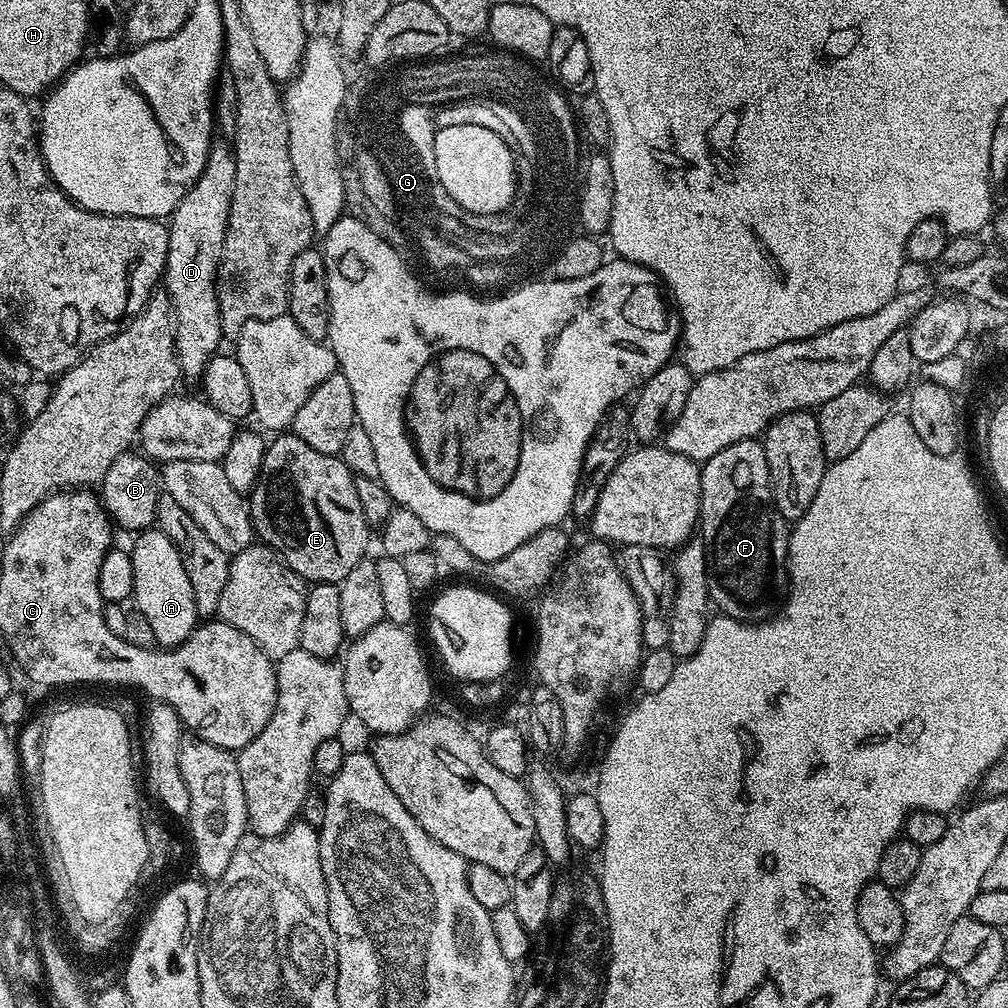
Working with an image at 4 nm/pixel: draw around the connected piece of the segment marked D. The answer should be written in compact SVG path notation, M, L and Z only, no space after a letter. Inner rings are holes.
M213 143L202 174L189 186L182 202L178 202L178 206L166 220L168 257L164 263L162 288L172 306L176 354L180 357L180 370L185 377L203 377L208 359L221 351L216 271L220 269L226 242L235 173L235 151L227 143Z

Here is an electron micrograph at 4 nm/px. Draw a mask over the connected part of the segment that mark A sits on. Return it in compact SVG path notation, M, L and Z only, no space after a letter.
M145 530L135 537L130 545L134 562L134 590L132 600L135 611L146 614L150 627L154 630L156 644L161 649L177 648L182 641L198 627L198 617L194 606L194 590L186 575L186 566L170 542L170 538L159 530Z

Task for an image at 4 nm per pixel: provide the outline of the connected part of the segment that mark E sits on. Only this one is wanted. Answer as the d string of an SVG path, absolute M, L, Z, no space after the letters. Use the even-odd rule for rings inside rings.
M280 434L273 440L276 441L265 447L260 476L246 500L248 514L252 517L252 531L263 543L275 548L280 559L298 573L301 580L312 584L340 584L350 570L365 559L364 547L370 535L358 502L356 477L339 455L322 454L314 450L314 446L306 446L302 438Z

